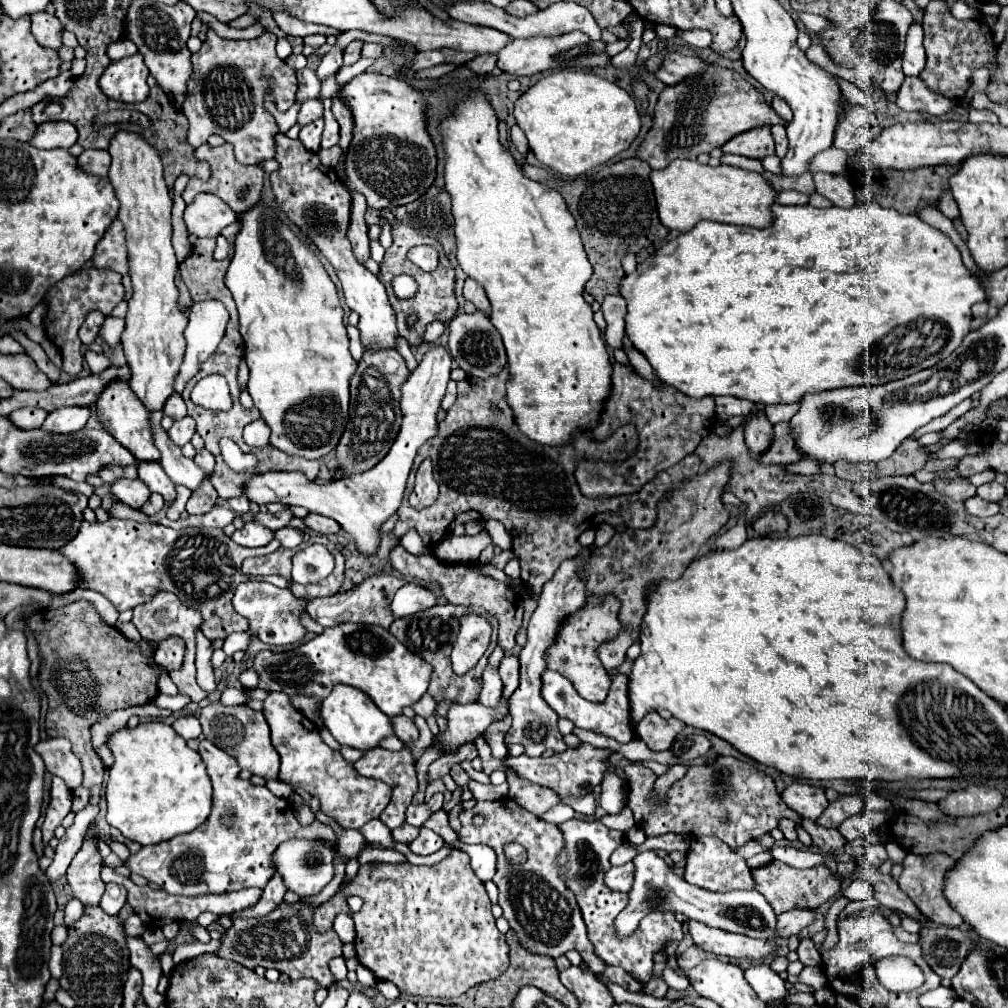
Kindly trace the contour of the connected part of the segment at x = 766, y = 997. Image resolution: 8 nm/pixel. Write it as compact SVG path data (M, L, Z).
M758 964L746 970L746 980L750 982L750 986L754 988L756 996L760 1000L764 1000L766 1004L776 1004L784 998L788 998L788 990L786 984L782 982L782 978L770 970L770 966L766 964Z

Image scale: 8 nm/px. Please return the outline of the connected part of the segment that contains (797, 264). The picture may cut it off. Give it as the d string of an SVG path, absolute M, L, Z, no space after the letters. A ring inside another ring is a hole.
M874 202L856 204L848 210L838 206L812 208L774 204L772 212L776 216L774 226L764 230L702 220L690 232L684 232L678 238L666 242L650 258L642 260L632 274L626 274L622 278L620 296L626 298L628 304L628 312L624 318L626 336L632 346L646 356L658 380L666 386L672 386L690 398L734 396L764 406L790 404L800 402L804 394L846 386L878 386L932 368L936 362L948 358L950 352L954 352L962 344L962 338L970 332L970 308L976 302L984 302L986 294L980 288L978 278L966 270L962 256L958 254L958 248L950 242L950 238L940 234L940 230L932 228L930 224L922 222L918 216L904 216L892 208L880 208Z

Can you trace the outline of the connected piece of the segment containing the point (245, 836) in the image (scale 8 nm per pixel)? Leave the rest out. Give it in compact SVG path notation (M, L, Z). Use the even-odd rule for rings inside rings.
M202 740L198 754L202 756L202 760L208 768L208 776L210 776L212 786L214 786L214 800L212 800L214 806L212 806L208 820L202 826L198 826L194 832L180 834L180 836L174 836L172 840L140 848L140 852L132 854L130 860L126 862L126 866L132 872L144 876L148 882L158 884L162 890L166 890L170 894L180 894L180 896L198 896L198 894L206 894L206 892L222 894L222 892L242 890L242 888L248 888L248 886L264 888L266 882L270 880L270 876L274 874L272 854L286 840L292 840L292 838L322 838L324 842L330 842L330 846L336 846L336 834L330 826L324 826L318 820L314 820L310 826L300 826L300 822L296 820L296 816L292 812L290 802L288 800L284 802L284 798L274 796L266 786L254 786L250 780L242 780L238 776L240 768L238 768L236 758L226 754L222 748L214 746L210 740ZM226 810L234 810L234 826L230 826L230 828L222 822L222 814Z

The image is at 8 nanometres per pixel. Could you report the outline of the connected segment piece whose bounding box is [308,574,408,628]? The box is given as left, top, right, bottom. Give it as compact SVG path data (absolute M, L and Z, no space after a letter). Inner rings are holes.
M378 574L378 576L368 576L362 584L354 586L348 592L340 592L330 598L314 598L308 602L308 612L314 620L318 620L324 628L334 627L338 624L353 622L358 624L378 624L388 628L394 620L390 614L390 598L394 598L396 590L406 584L408 580L398 578L394 574Z

